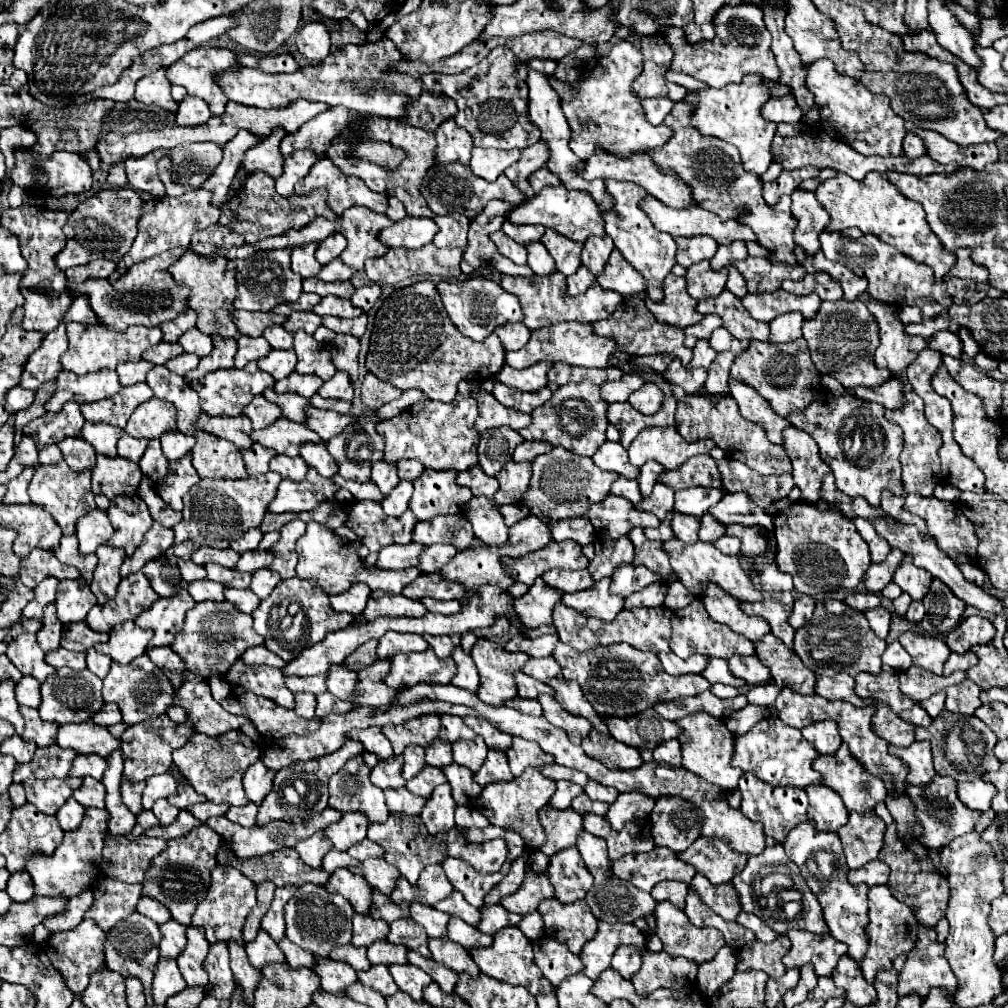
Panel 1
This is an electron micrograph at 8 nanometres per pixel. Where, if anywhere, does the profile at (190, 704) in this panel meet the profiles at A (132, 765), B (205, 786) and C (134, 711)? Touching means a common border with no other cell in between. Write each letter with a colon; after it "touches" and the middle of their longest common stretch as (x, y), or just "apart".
A: touches (190, 727)
B: touches (216, 736)
C: touches (172, 696)

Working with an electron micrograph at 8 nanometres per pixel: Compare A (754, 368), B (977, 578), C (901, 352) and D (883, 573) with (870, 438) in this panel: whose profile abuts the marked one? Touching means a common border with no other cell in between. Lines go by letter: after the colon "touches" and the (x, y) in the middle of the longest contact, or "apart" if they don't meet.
A: touches (798, 409)
B: apart
C: apart
D: apart

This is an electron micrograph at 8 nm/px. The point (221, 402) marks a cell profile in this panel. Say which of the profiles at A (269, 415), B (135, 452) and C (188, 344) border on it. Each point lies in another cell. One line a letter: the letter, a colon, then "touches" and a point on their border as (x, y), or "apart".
A: touches (250, 402)
B: apart
C: apart

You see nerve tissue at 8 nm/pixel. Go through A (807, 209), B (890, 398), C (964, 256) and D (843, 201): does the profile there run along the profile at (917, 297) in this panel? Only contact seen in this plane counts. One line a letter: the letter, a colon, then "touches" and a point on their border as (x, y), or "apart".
A: touches (820, 239)
B: apart
C: touches (966, 278)
D: touches (890, 245)

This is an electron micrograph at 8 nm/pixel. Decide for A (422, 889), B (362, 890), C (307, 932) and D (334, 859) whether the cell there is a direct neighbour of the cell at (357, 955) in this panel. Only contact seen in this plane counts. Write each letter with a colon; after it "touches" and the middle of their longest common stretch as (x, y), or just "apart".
A: apart
B: apart
C: touches (337, 947)
D: apart

